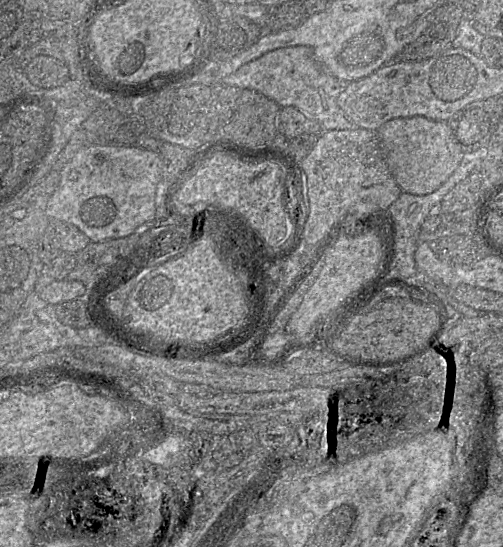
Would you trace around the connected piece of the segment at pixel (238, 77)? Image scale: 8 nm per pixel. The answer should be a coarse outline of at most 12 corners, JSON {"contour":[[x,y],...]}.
{"contour":[[308,46],[267,52],[220,79],[298,109],[323,131],[356,128],[346,84]]}

